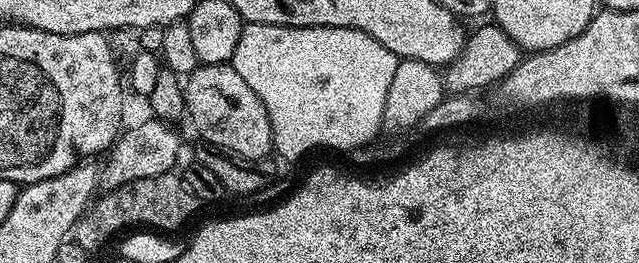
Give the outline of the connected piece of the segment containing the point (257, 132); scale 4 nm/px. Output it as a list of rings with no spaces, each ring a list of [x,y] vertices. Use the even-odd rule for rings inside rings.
[[[231,63],[200,64],[186,76],[183,88],[186,116],[208,146],[243,161],[256,161],[272,152],[273,128],[266,108]]]

